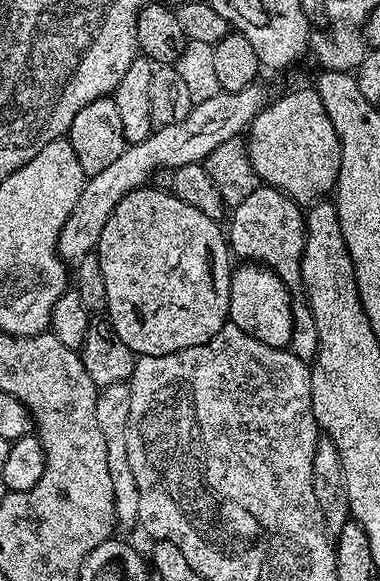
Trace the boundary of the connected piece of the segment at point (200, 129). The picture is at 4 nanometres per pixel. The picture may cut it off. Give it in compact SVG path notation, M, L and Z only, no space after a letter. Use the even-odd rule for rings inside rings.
M255 82L244 86L244 90L220 90L212 94L212 98L207 98L205 102L194 104L183 120L163 128L155 127L147 140L127 146L116 162L100 170L100 174L89 177L80 190L80 198L76 198L76 206L72 206L72 214L68 214L60 230L58 257L67 265L74 266L80 258L84 258L84 254L95 251L104 230L104 222L108 222L112 210L116 210L120 198L143 187L156 170L203 163L206 156L220 146L220 142L228 142L228 138L233 136L242 136L268 103L268 95L260 85Z

